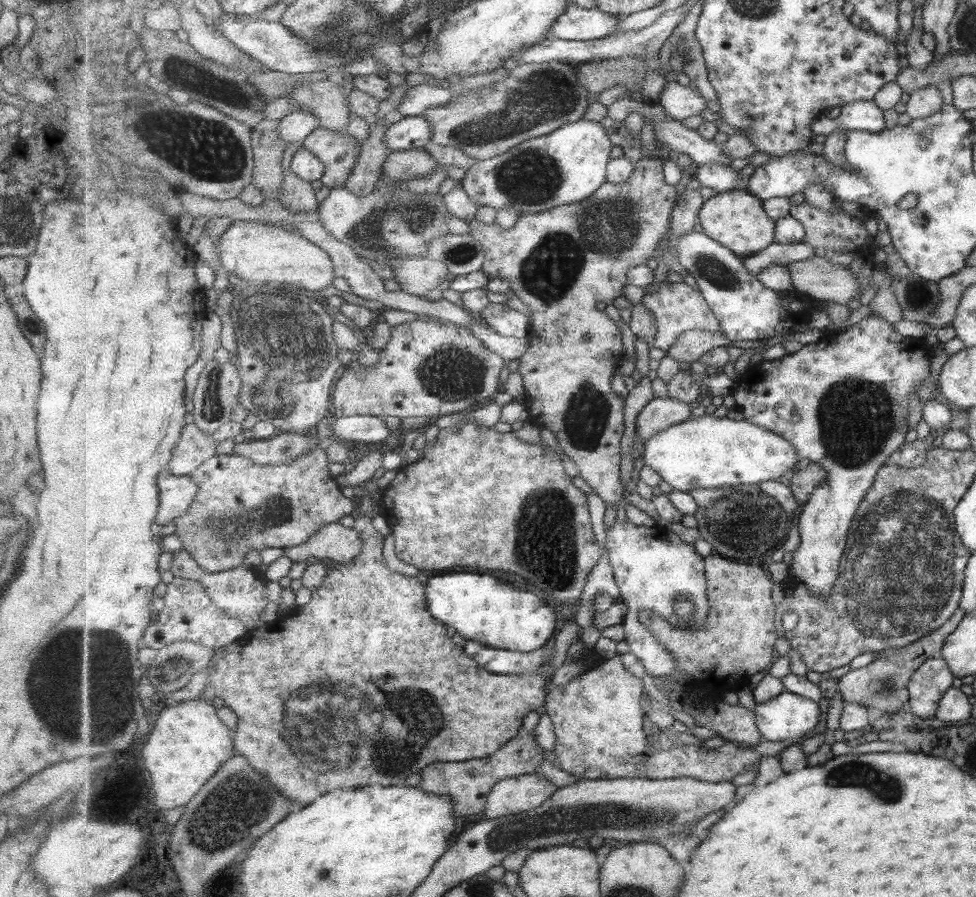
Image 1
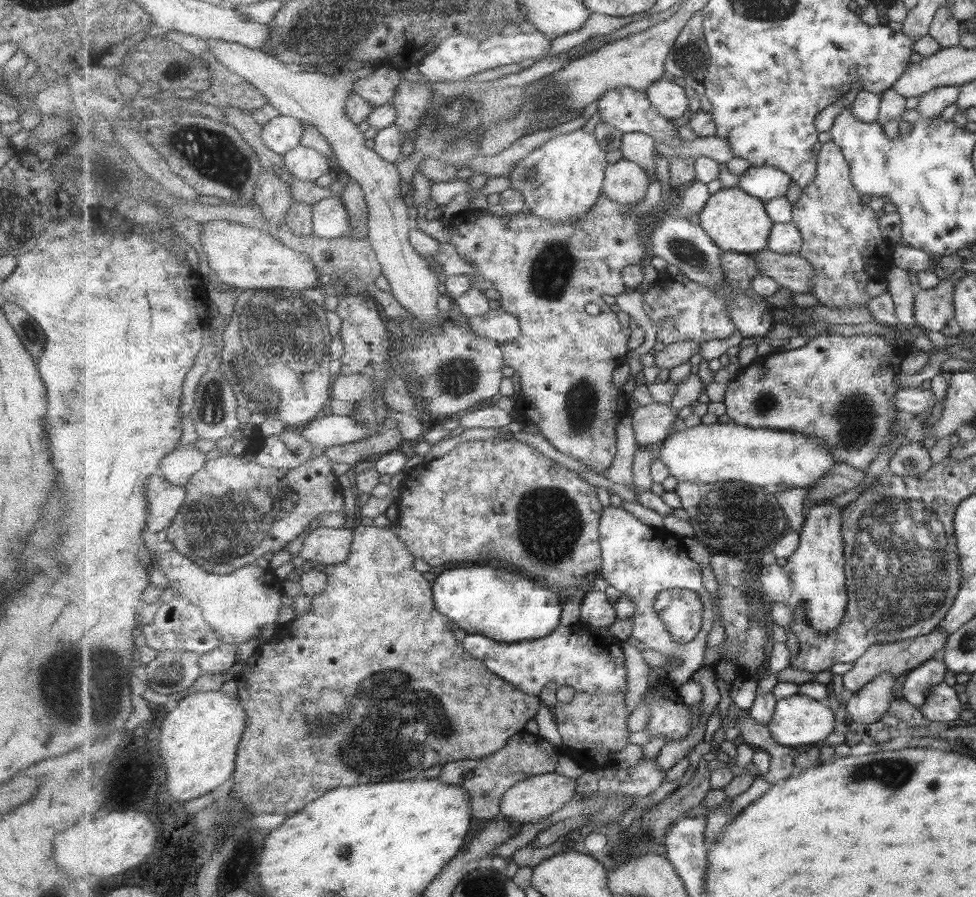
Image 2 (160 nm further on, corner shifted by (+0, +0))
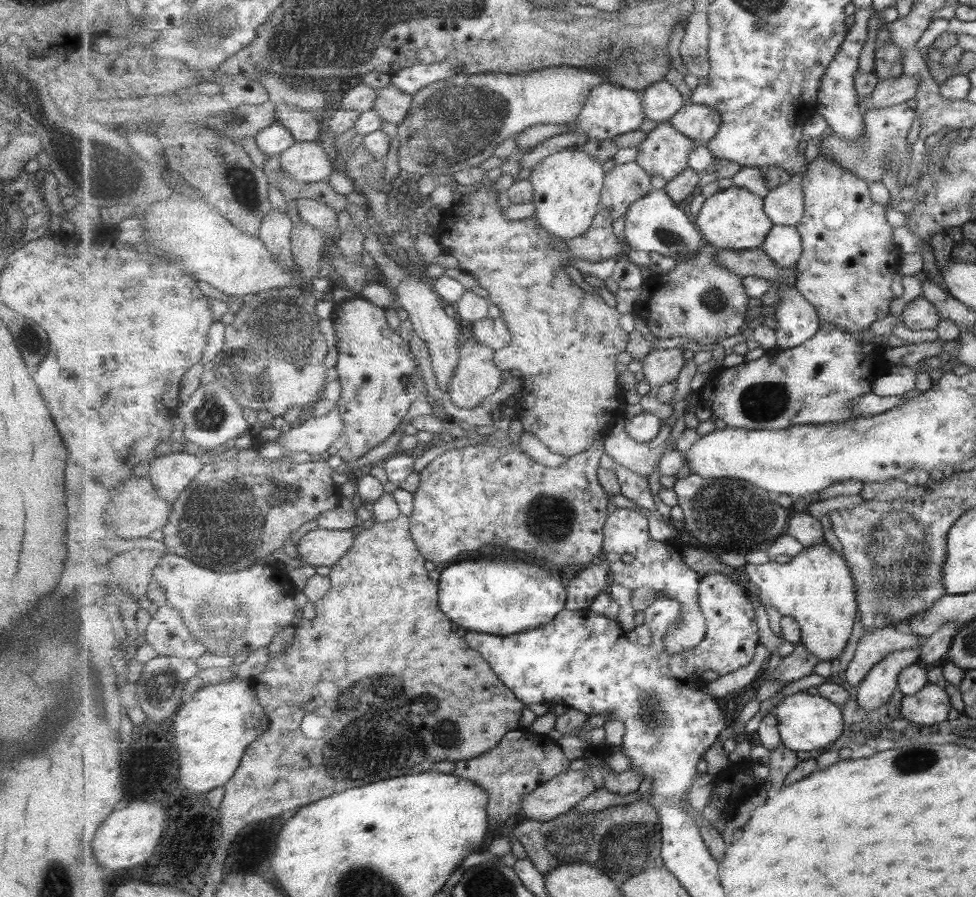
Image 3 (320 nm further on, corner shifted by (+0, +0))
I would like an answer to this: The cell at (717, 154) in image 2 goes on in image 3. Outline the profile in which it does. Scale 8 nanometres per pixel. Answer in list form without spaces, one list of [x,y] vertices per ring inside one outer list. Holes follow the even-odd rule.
[[[664,121],[638,145],[636,161],[649,176],[662,176],[670,181],[688,167],[690,152],[699,145],[709,146],[694,142]]]

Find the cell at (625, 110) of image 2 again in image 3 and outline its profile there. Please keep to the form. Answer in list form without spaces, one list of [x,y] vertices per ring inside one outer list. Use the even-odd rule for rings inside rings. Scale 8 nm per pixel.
[[[612,83],[595,86],[579,118],[572,123],[571,133],[581,133],[588,140],[609,140],[627,132],[639,131],[645,117],[642,93]]]

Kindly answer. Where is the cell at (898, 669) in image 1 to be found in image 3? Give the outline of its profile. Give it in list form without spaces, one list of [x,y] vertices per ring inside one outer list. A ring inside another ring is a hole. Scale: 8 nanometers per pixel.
[[[891,625],[867,631],[857,643],[854,657],[845,673],[846,680],[853,686],[859,686],[885,655],[894,650],[920,648],[921,641],[923,637],[913,633],[903,634]]]

